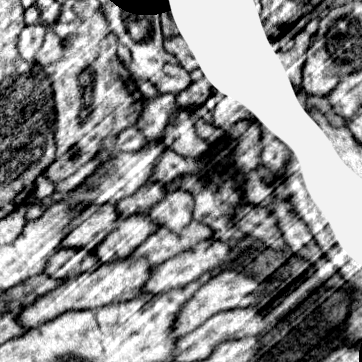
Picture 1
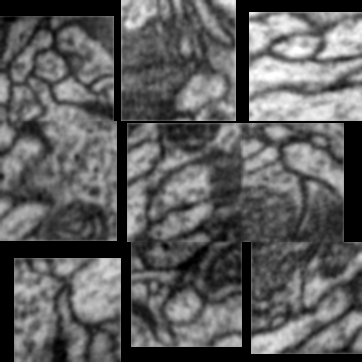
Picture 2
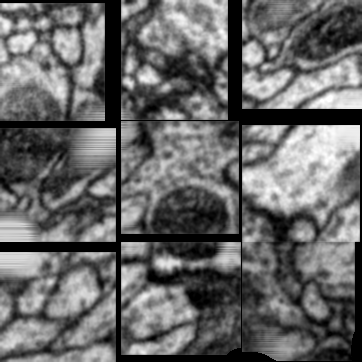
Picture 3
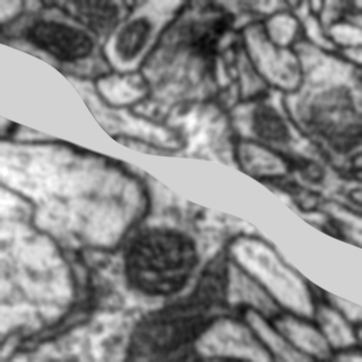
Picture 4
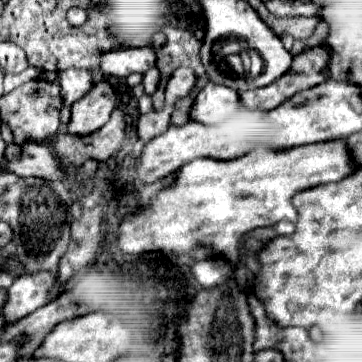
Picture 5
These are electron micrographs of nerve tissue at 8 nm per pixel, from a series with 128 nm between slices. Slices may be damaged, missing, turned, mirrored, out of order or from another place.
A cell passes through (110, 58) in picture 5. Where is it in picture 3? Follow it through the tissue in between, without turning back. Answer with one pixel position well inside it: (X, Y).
(66, 42)

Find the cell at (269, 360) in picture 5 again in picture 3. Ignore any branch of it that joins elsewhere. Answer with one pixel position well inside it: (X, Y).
(292, 345)

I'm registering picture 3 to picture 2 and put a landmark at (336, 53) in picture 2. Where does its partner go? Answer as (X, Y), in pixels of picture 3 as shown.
(80, 289)

